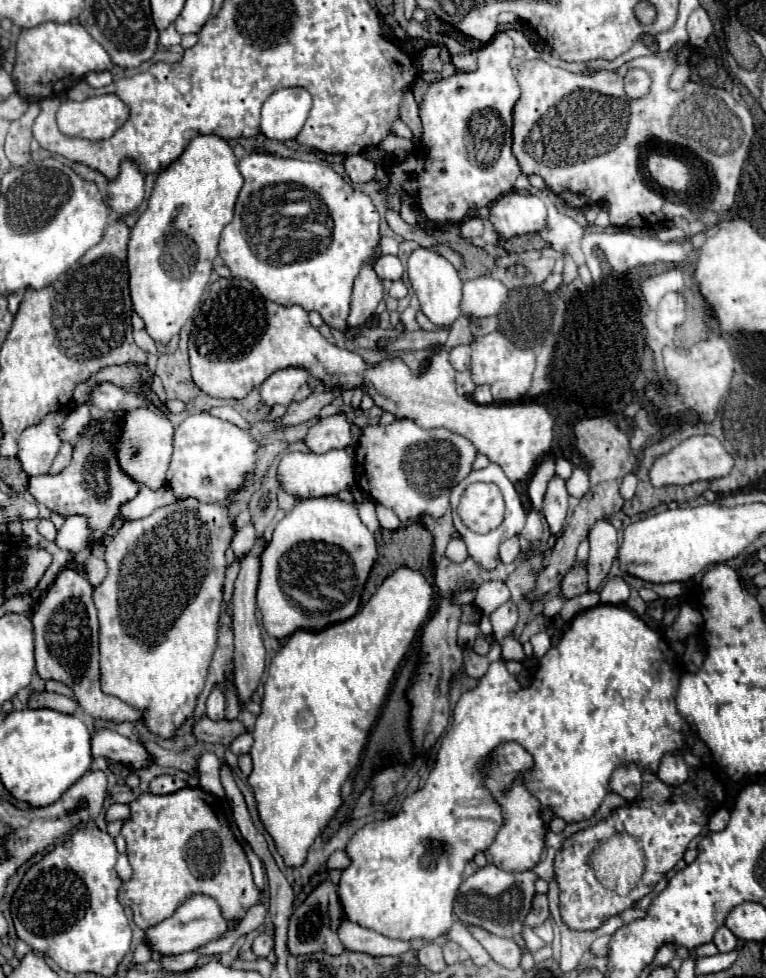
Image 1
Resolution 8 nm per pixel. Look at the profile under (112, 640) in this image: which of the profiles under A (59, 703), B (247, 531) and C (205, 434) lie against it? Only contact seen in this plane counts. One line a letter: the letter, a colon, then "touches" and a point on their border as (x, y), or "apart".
A: apart
B: touches (234, 536)
C: touches (204, 501)

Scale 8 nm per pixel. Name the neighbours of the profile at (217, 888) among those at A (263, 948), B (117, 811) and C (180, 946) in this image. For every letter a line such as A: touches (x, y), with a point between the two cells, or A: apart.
A: apart
B: touches (130, 813)
C: touches (214, 899)

